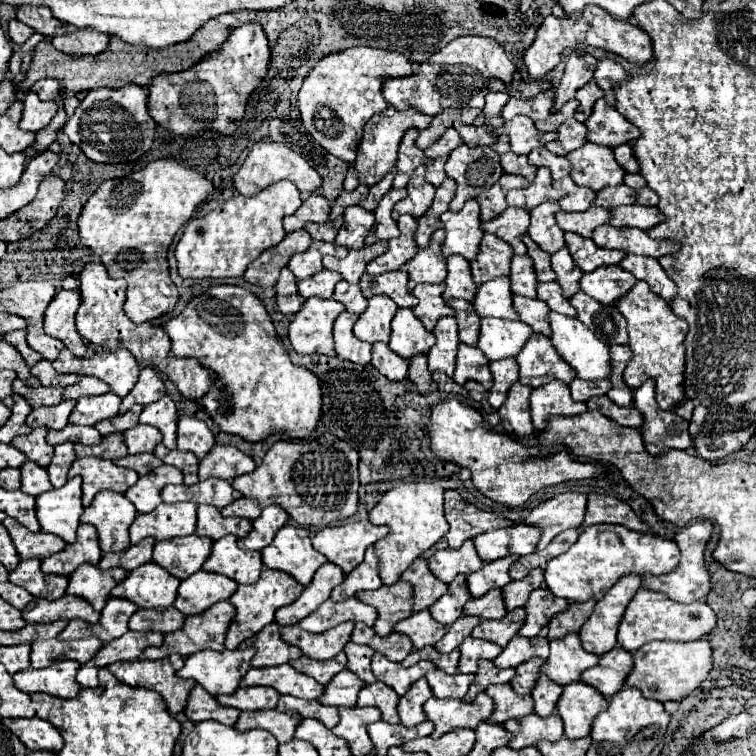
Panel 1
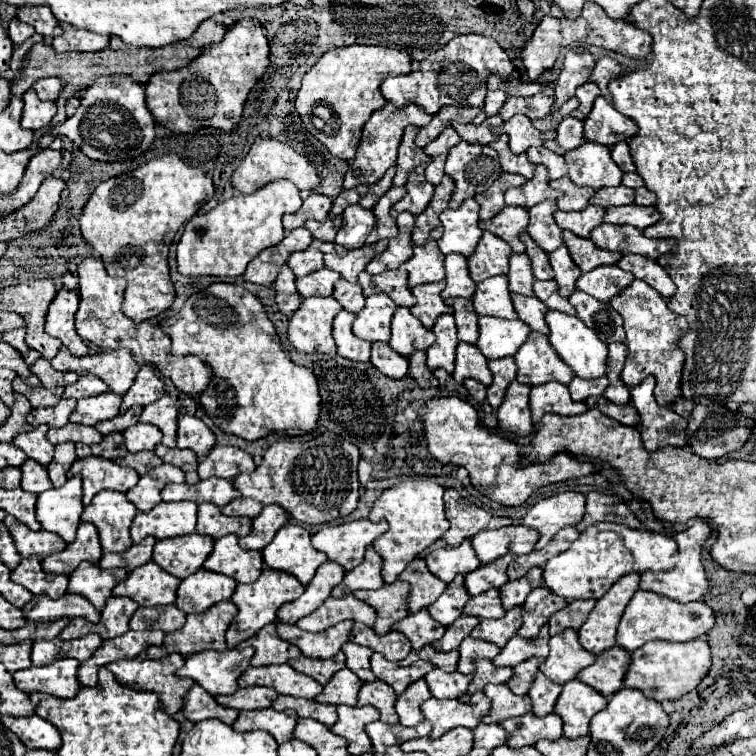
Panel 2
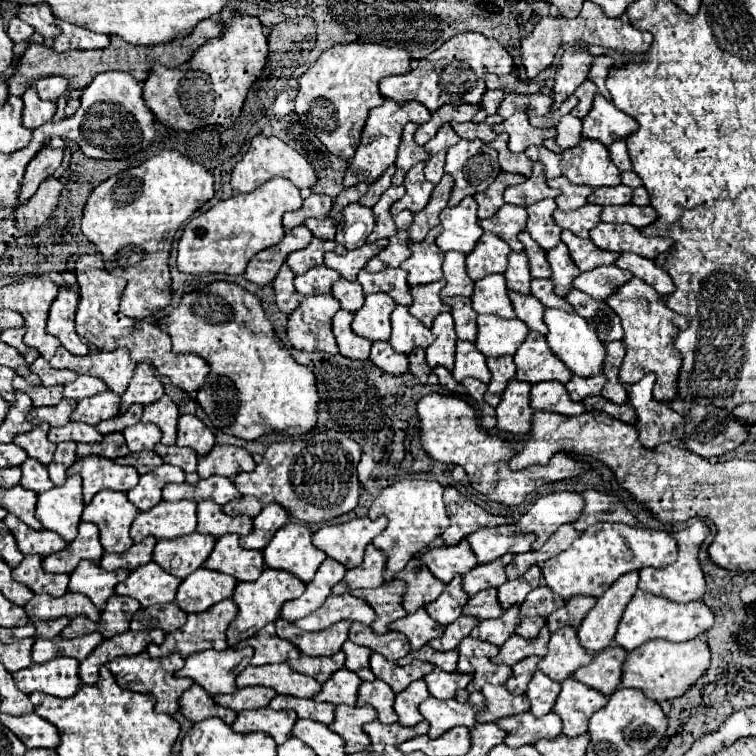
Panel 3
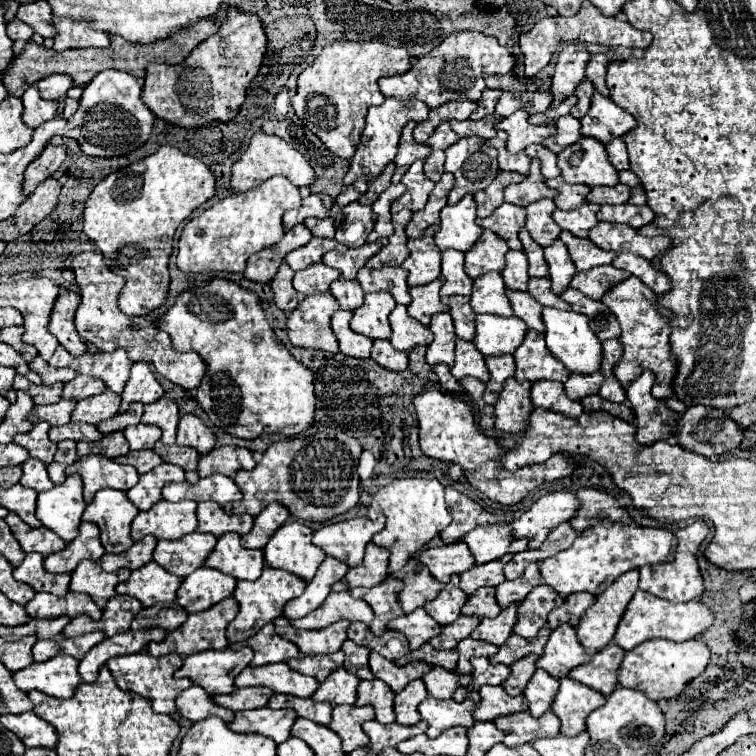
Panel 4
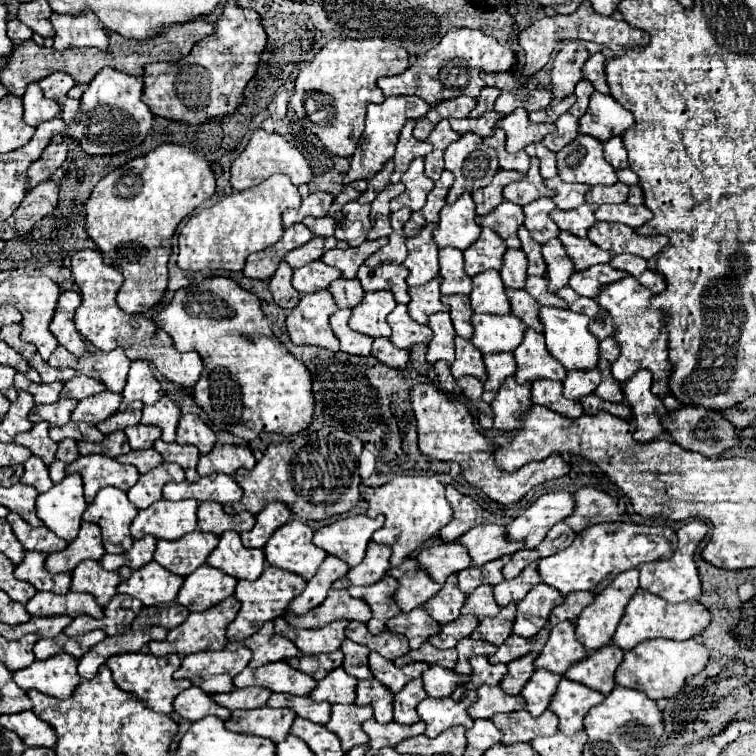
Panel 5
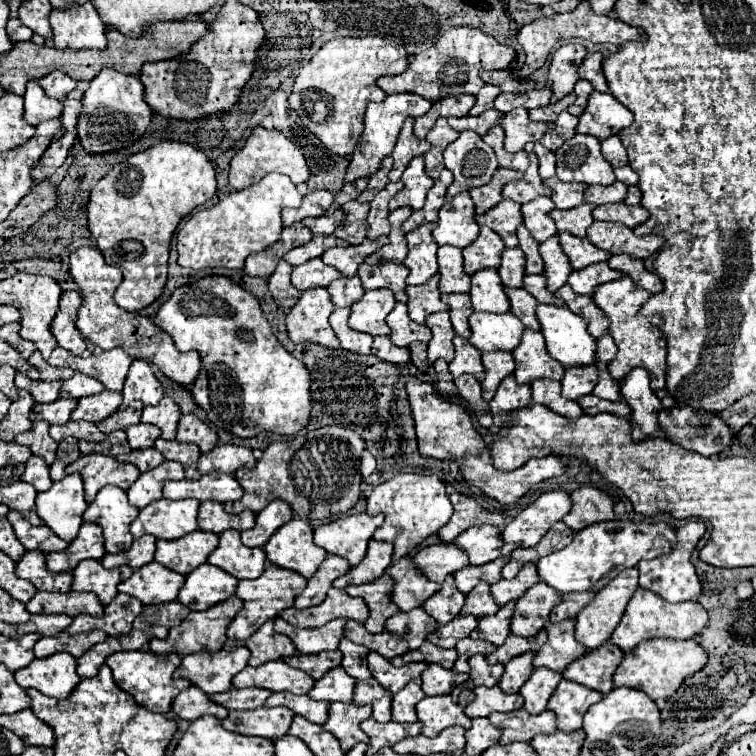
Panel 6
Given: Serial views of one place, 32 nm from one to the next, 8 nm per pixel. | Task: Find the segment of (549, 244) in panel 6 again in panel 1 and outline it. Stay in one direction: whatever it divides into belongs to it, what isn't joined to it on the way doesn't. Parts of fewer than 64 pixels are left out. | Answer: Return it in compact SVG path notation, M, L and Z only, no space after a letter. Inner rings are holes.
M562 248L552 254L552 270L558 276L558 284L564 288L564 296L570 300L580 288L580 278L584 272L574 264L568 248Z

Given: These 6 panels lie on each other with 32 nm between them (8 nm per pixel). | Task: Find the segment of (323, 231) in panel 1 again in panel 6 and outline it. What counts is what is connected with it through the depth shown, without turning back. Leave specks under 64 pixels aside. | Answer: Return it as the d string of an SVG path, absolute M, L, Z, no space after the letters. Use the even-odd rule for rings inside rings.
M336 210L332 216L320 216L320 218L304 218L302 224L308 226L314 234L322 234L322 236L330 236L334 234L336 226L342 220L342 212Z

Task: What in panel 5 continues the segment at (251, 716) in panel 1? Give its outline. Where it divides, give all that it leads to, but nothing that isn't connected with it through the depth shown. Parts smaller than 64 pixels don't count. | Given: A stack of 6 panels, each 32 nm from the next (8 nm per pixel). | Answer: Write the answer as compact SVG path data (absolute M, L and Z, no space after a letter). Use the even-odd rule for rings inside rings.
M254 708L254 710L234 710L232 718L226 722L226 728L240 734L266 736L276 744L284 740L290 732L290 726L296 718L296 712L290 708Z

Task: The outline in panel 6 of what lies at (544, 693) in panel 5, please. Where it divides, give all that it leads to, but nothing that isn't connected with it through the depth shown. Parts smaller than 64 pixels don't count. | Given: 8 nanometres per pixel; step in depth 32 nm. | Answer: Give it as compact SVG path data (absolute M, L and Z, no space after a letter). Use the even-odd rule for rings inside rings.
M536 668L520 690L520 694L524 696L524 708L530 714L544 712L548 698L554 694L560 680L562 680L562 674L552 672L548 668Z

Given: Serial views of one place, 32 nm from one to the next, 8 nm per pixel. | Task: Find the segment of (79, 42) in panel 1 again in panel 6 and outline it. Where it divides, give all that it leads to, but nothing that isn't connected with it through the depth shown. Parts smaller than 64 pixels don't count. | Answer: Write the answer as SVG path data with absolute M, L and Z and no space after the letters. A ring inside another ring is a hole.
M92 4L70 10L52 10L50 24L54 30L54 46L64 48L106 48L106 26L98 18Z

